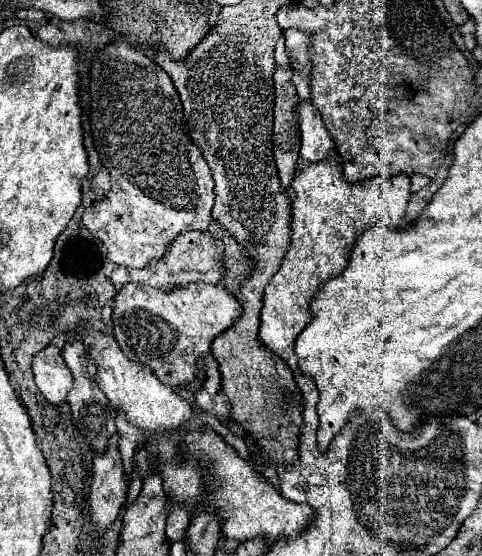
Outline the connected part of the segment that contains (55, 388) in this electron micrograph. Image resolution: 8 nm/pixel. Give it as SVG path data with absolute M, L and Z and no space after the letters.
M48 344L32 360L32 372L40 394L54 406L62 406L68 390L72 388L72 376L62 360L58 346Z

